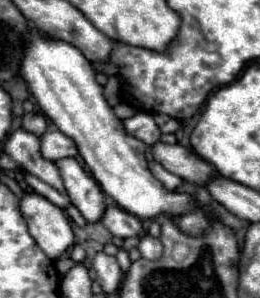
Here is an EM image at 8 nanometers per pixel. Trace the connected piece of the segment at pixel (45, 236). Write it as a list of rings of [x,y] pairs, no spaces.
[[[25,194],[21,198],[21,212],[27,220],[29,234],[51,260],[57,260],[69,246],[73,246],[73,230],[65,212],[47,198]]]

